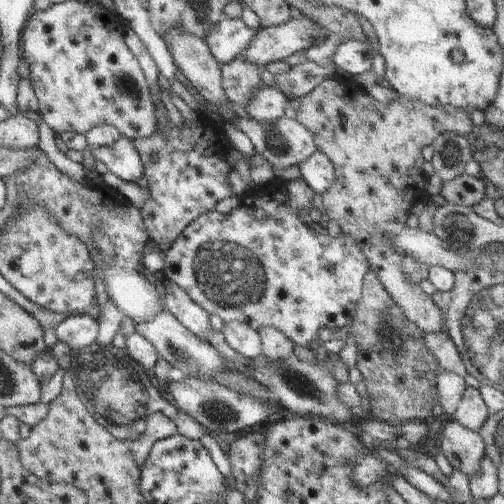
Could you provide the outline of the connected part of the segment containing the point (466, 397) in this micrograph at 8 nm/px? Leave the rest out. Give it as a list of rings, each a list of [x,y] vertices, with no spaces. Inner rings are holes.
[[[466,386],[463,390],[461,400],[457,404],[457,409],[453,412],[453,420],[460,426],[472,432],[477,432],[488,416],[488,410],[483,405],[479,392]]]

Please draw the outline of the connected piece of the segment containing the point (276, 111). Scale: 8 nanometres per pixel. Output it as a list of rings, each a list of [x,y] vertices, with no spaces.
[[[262,84],[262,88],[254,93],[252,102],[244,109],[257,123],[275,121],[284,117],[287,100],[275,88]]]

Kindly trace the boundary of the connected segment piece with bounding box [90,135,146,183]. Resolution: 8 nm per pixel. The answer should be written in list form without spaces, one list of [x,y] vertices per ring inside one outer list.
[[[124,135],[113,145],[90,149],[95,160],[104,163],[112,174],[123,181],[135,183],[141,177],[145,177],[141,156],[138,154],[135,141]]]

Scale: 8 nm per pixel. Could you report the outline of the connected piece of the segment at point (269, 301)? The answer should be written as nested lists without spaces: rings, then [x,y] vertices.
[[[274,178],[268,184],[259,188],[247,188],[247,190],[238,197],[239,205],[231,210],[229,214],[218,214],[217,212],[207,212],[197,216],[188,227],[185,228],[184,234],[172,245],[171,249],[167,249],[163,254],[164,268],[161,274],[165,275],[174,284],[181,286],[182,290],[188,294],[189,299],[193,304],[200,306],[208,316],[215,316],[221,320],[223,325],[230,323],[245,324],[248,328],[257,332],[264,327],[275,328],[282,336],[287,338],[291,345],[300,346],[301,348],[309,347],[312,343],[318,341],[319,328],[327,328],[332,330],[341,328],[342,326],[349,326],[354,314],[356,303],[359,301],[362,281],[365,272],[368,270],[368,263],[359,249],[359,246],[352,240],[351,237],[345,233],[331,237],[327,234],[317,234],[314,230],[307,228],[305,224],[296,215],[295,210],[303,209],[308,212],[308,208],[312,205],[313,193],[302,179],[298,180],[279,180]]]

